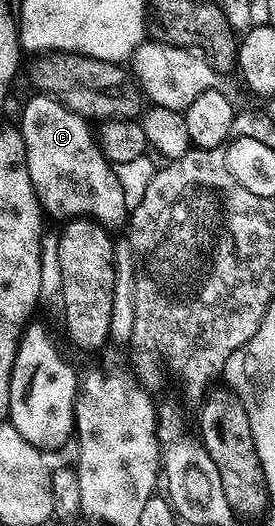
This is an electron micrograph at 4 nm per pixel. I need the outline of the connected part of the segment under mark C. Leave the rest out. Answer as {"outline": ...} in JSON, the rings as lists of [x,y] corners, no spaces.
{"outline":[[[34,94],[34,99],[25,103],[21,111],[19,130],[23,137],[23,145],[27,149],[27,173],[31,173],[31,185],[41,203],[41,210],[46,216],[54,215],[60,221],[70,219],[91,219],[106,229],[124,228],[131,214],[127,201],[123,201],[123,189],[119,185],[119,177],[111,166],[101,146],[97,144],[95,131],[90,120],[79,113],[67,109],[50,95]]]}

